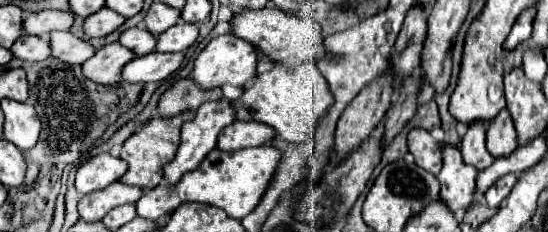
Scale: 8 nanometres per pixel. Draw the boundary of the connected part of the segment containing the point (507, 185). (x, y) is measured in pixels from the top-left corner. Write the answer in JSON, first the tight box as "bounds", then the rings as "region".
{"bounds":[486,175,516,207],"region":[[[504,175],[500,177],[488,191],[486,191],[486,203],[488,207],[500,207],[500,203],[508,197],[516,183],[516,175]]]}

